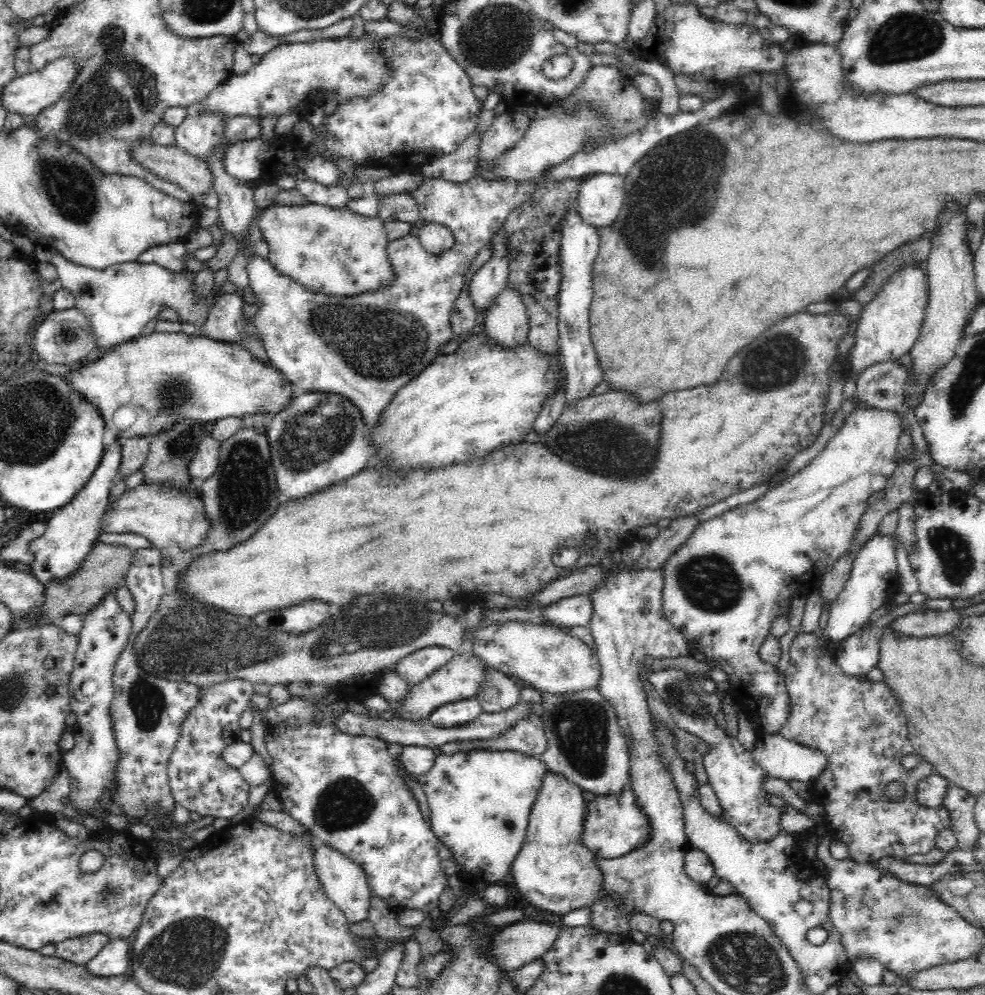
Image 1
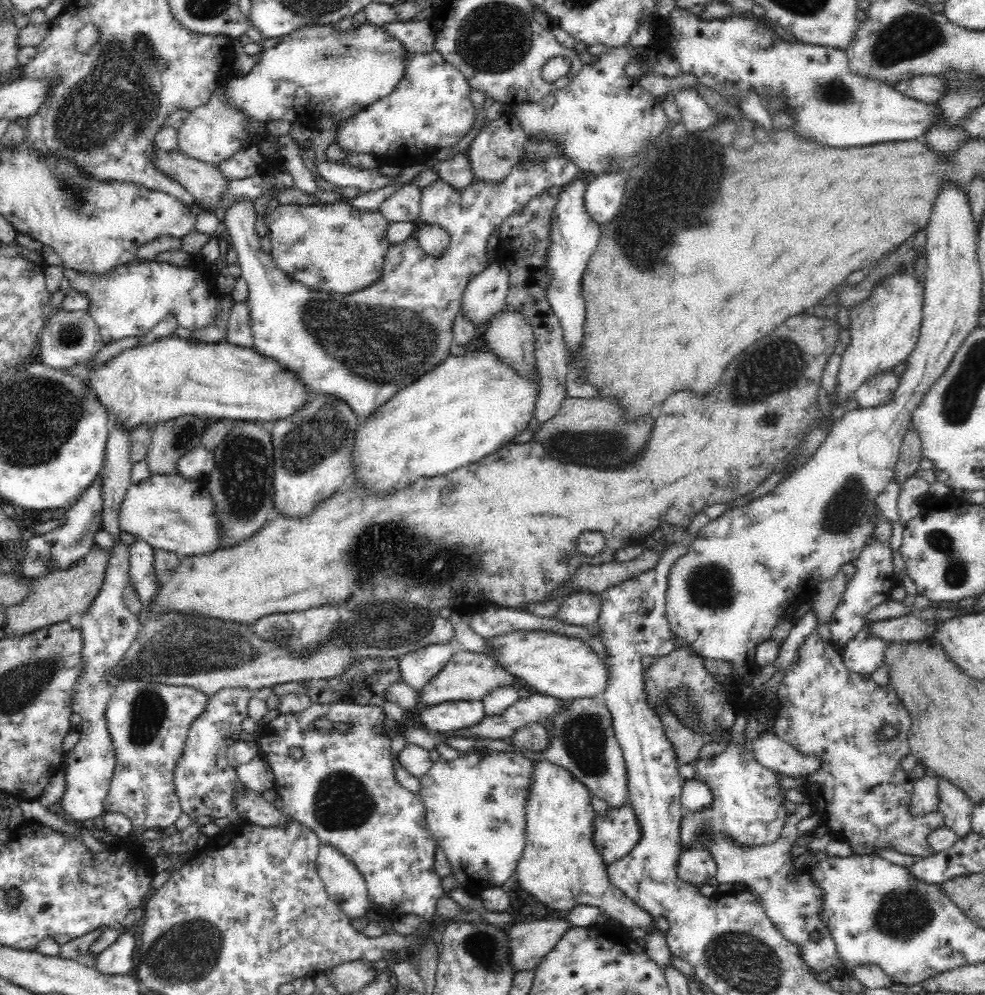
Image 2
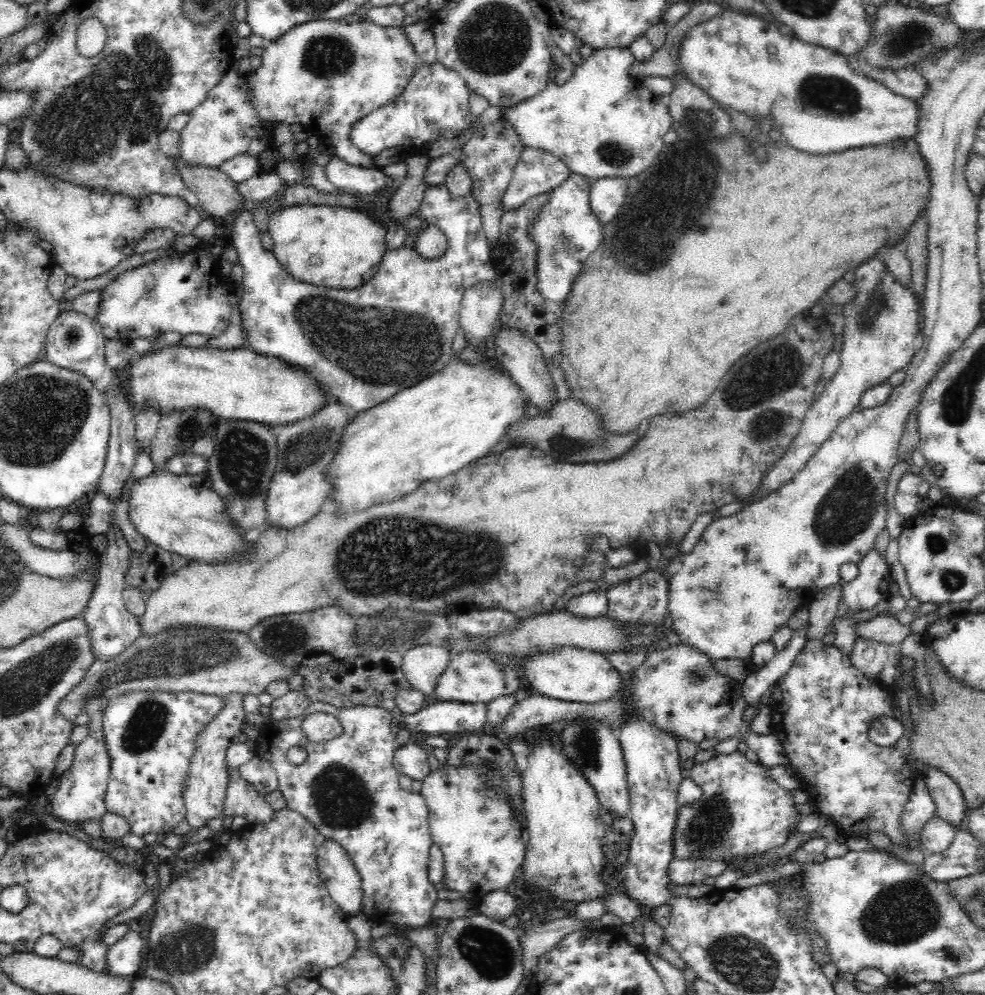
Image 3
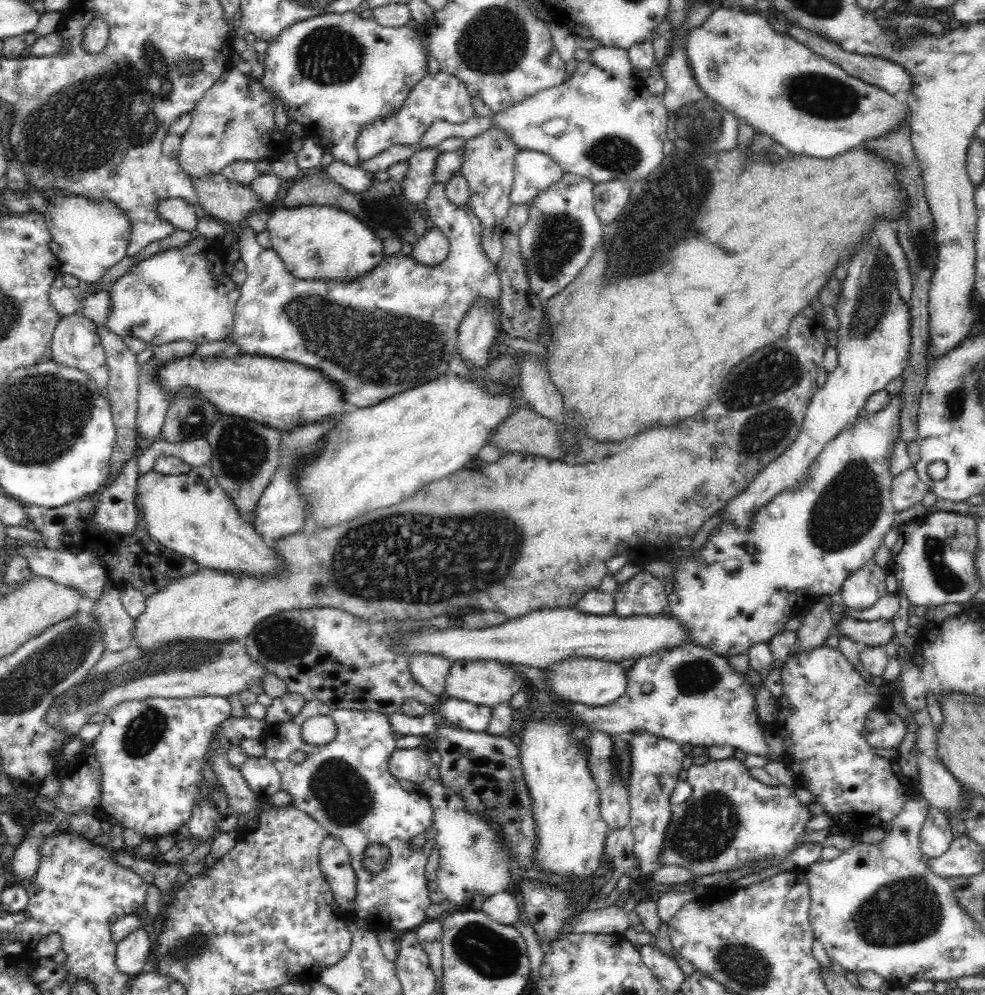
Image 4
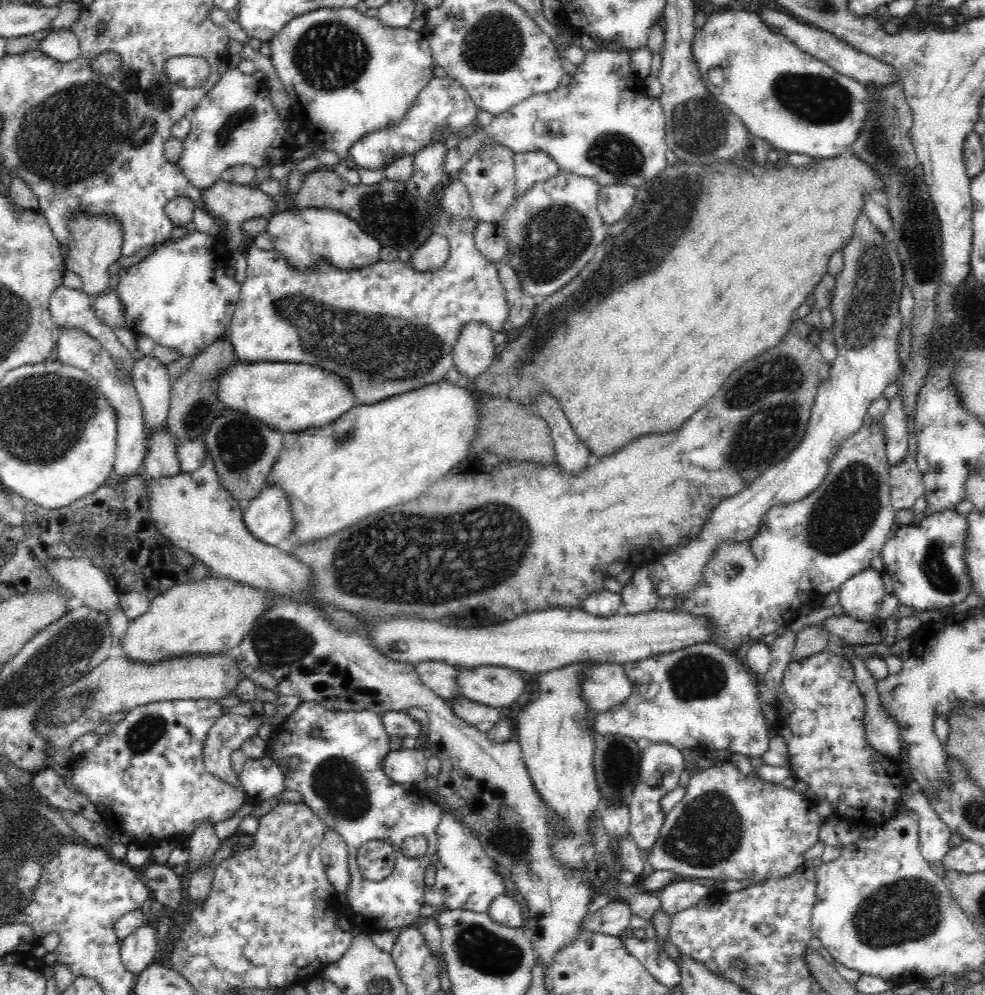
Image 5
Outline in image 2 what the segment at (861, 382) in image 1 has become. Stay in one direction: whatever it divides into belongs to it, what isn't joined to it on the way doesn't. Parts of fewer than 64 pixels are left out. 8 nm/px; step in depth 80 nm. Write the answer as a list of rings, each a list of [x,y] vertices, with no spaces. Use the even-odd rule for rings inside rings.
[[[886,371],[863,384],[861,390],[855,392],[858,408],[874,408],[892,400],[894,390],[898,389],[900,378],[893,371]]]

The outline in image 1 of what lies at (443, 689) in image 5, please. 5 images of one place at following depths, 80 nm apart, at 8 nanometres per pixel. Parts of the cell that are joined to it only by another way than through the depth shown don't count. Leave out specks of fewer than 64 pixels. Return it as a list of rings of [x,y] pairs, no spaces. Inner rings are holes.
[[[430,646],[402,658],[397,664],[398,673],[410,687],[420,684],[430,674],[440,670],[453,657],[454,651],[445,647]]]

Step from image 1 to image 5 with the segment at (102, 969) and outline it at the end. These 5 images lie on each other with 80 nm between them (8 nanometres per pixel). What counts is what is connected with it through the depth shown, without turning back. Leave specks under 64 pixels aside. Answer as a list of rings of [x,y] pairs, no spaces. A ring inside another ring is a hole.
[[[146,924],[122,941],[122,962],[136,976],[157,957],[157,934],[156,924]]]

